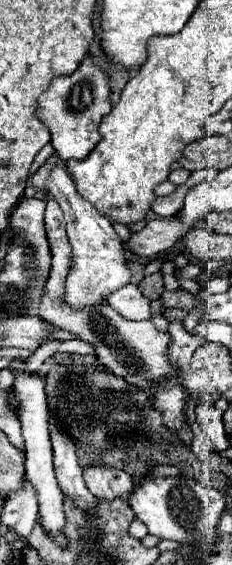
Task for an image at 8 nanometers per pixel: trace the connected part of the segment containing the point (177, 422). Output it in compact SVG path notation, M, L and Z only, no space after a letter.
M53 154L45 160L45 164L29 178L31 188L45 192L45 226L47 226L47 240L51 242L51 254L53 254L53 266L51 266L51 278L47 280L47 292L43 294L43 302L39 306L39 316L45 318L47 322L51 322L53 326L61 328L61 330L69 330L79 334L81 340L93 342L95 344L95 356L99 360L99 364L107 366L111 372L127 378L127 382L135 382L141 390L151 390L151 382L159 382L165 384L163 390L153 388L153 406L157 410L163 412L163 418L167 422L167 426L171 426L173 430L181 432L181 438L189 444L193 440L193 432L189 430L189 426L185 424L185 416L183 416L183 404L185 404L185 390L177 386L177 368L173 364L169 364L165 352L167 352L167 344L171 342L171 336L165 332L159 332L151 320L143 320L143 322L133 322L127 320L123 316L119 316L109 304L103 306L93 306L91 310L71 310L65 302L63 302L63 282L67 276L67 266L69 266L69 258L71 258L71 246L67 242L67 234L65 234L65 218L63 218L63 210L59 206L59 202L53 198L53 194L45 188L51 168L59 164L59 154Z

